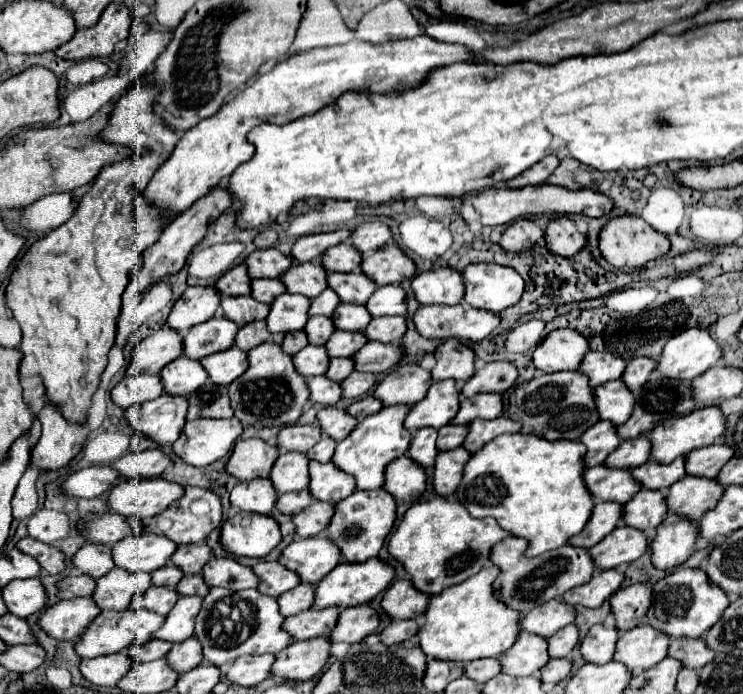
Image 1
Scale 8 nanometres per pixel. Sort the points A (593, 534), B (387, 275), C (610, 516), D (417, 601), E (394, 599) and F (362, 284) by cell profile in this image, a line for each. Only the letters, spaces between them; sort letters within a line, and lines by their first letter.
A C
B
D E
F

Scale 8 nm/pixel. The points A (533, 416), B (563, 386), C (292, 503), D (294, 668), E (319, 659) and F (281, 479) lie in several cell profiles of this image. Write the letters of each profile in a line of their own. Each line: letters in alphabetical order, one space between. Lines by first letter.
A B
C
D E
F

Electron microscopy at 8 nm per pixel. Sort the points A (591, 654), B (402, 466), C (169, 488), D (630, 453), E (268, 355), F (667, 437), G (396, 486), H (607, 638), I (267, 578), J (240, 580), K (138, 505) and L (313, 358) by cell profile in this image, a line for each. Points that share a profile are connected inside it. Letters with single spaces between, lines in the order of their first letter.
A H
B G
C K
D
E
F
I
J
L

